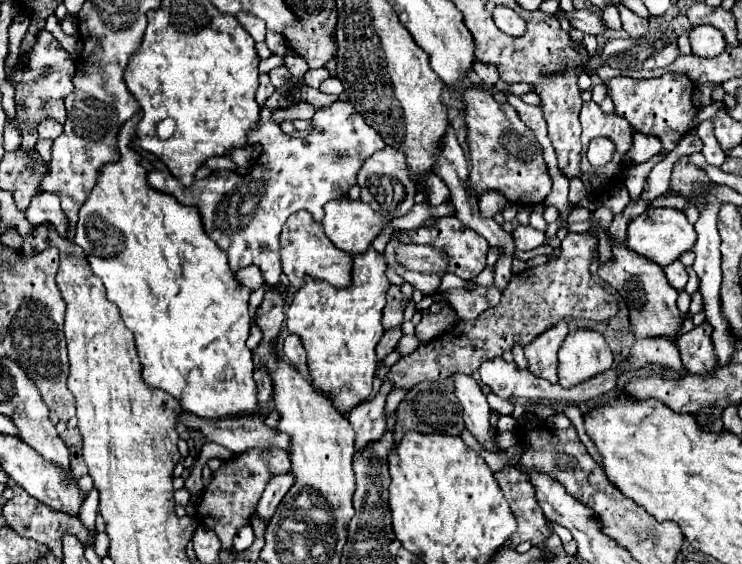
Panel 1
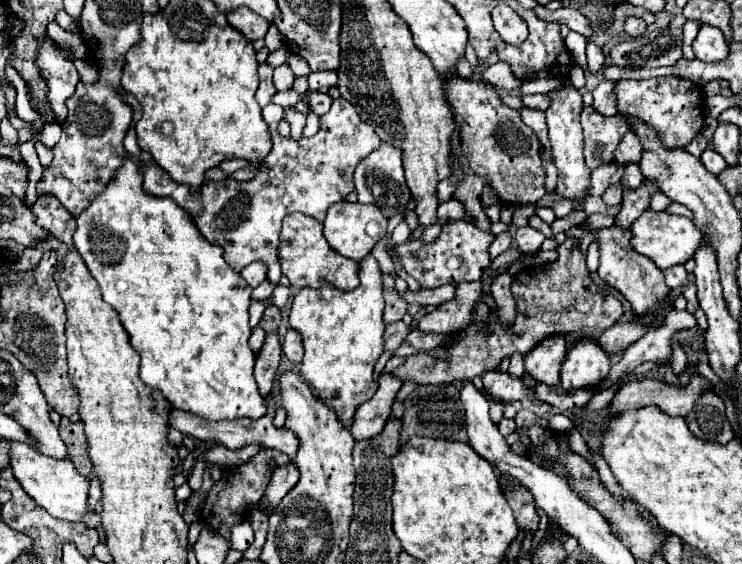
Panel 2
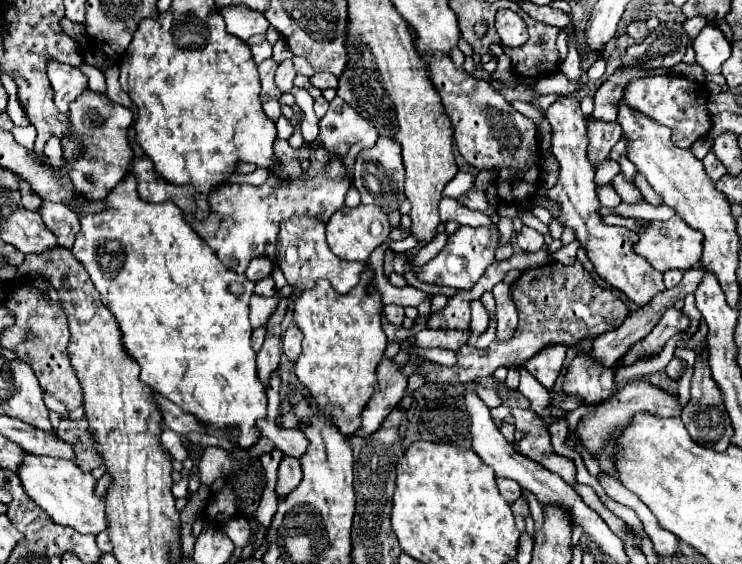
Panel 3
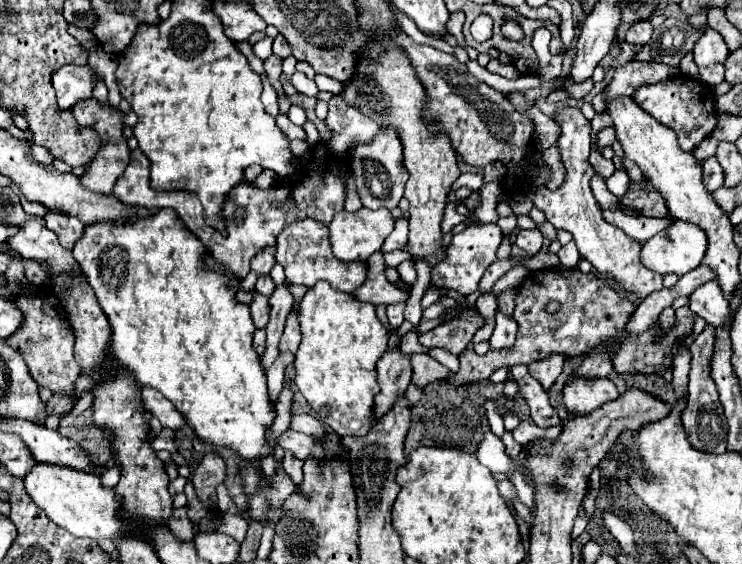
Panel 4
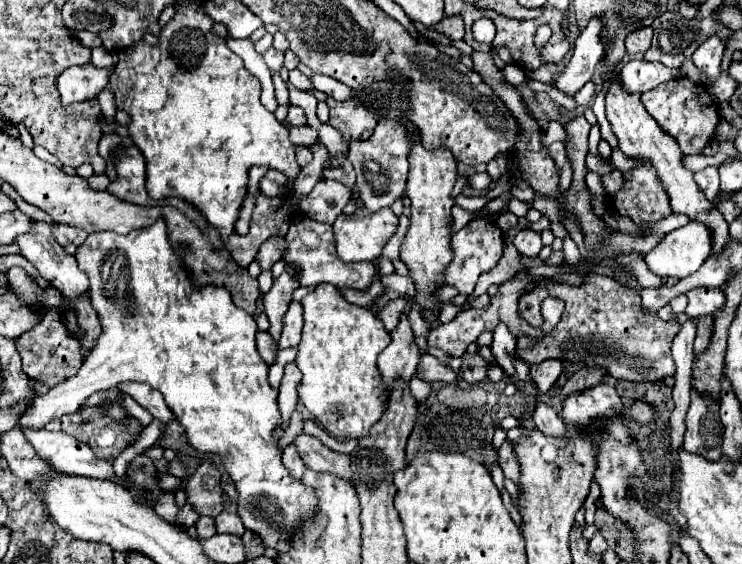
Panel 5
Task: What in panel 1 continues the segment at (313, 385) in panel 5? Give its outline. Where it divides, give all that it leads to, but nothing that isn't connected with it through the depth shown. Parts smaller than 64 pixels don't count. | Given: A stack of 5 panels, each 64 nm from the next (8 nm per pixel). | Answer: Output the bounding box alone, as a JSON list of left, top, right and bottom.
[286,246,390,414]

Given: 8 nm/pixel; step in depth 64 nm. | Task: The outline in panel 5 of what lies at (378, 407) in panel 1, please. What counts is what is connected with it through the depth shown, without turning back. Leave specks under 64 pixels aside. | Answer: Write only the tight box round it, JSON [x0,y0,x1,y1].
[378,312,420,390]

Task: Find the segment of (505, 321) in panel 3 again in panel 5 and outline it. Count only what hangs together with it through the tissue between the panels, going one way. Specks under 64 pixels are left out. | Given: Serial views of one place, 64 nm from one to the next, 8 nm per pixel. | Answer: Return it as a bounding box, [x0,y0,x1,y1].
[490,324,566,436]

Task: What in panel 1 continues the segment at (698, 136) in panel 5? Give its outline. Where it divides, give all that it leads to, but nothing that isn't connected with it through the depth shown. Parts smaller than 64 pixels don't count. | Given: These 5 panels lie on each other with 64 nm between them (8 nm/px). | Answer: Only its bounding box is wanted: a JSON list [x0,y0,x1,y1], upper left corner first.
[606,72,698,152]

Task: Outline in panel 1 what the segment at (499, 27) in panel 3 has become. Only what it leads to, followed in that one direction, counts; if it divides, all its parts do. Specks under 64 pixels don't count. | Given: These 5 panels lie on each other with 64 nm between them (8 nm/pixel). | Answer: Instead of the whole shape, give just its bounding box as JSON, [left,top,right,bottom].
[494,6,526,36]

